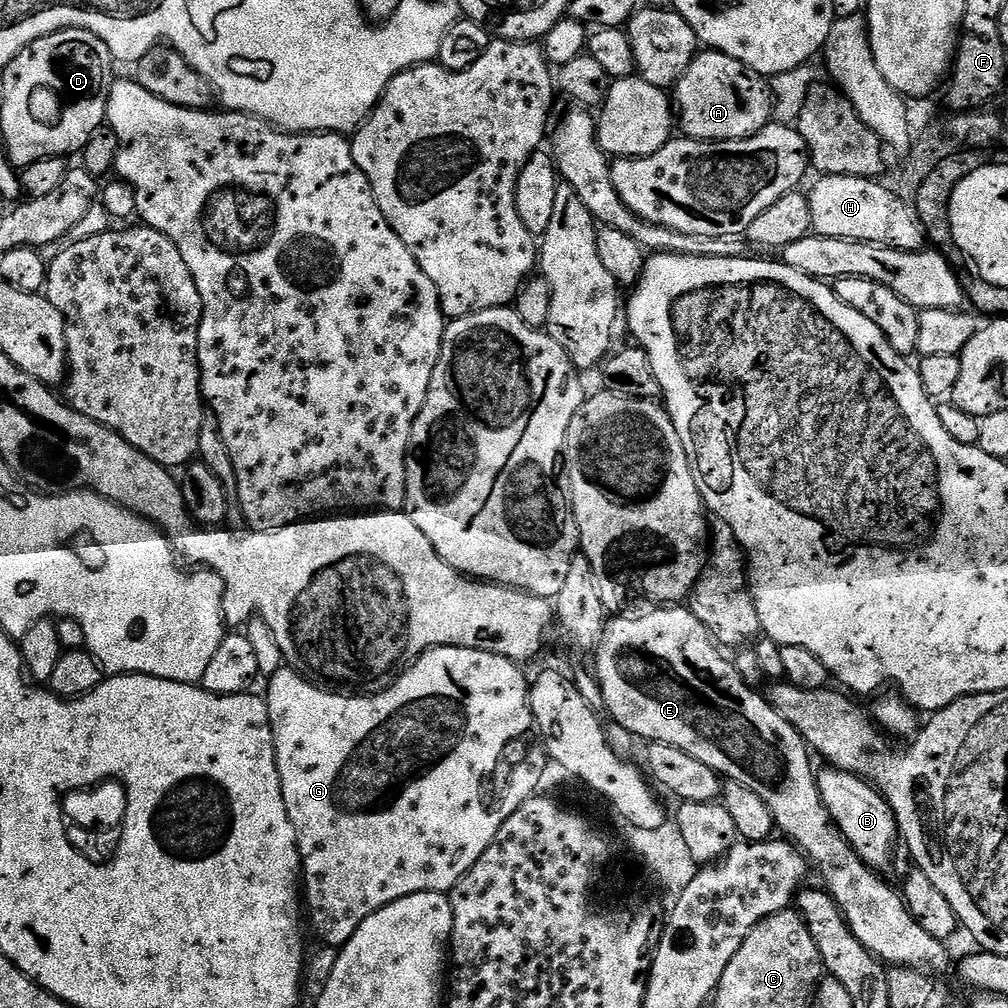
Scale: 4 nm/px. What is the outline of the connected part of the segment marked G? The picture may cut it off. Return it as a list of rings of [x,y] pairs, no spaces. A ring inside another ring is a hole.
[[[431,648],[428,652],[421,654],[421,656],[418,657],[418,659],[415,660],[414,663],[386,689],[386,691],[380,692],[376,696],[347,696],[344,694],[335,696],[335,694],[332,693],[335,691],[325,690],[323,687],[313,684],[312,681],[304,679],[303,676],[299,676],[287,666],[277,670],[277,672],[275,672],[275,674],[267,681],[268,692],[266,691],[266,703],[268,706],[268,717],[270,718],[270,726],[272,727],[272,733],[274,734],[276,765],[278,766],[278,774],[280,775],[280,781],[282,782],[282,798],[286,802],[286,810],[288,811],[287,823],[291,824],[292,829],[296,832],[296,845],[300,851],[300,862],[302,865],[302,896],[306,901],[306,916],[307,919],[308,916],[312,919],[312,928],[316,931],[317,938],[325,940],[333,950],[343,948],[344,943],[354,934],[354,930],[358,930],[358,926],[362,926],[362,922],[366,922],[366,918],[370,918],[370,914],[382,910],[390,902],[401,900],[410,894],[422,894],[423,892],[451,893],[453,886],[476,865],[478,858],[482,858],[482,854],[486,854],[488,847],[496,840],[496,835],[498,834],[502,820],[499,815],[496,817],[494,814],[496,812],[492,810],[500,810],[501,808],[504,808],[503,810],[511,810],[519,808],[523,801],[529,799],[529,797],[537,791],[536,783],[540,780],[540,767],[542,767],[543,764],[546,764],[546,753],[543,747],[538,743],[538,736],[534,731],[534,721],[532,719],[532,709],[530,707],[530,680],[527,680],[527,678],[524,677],[524,672],[520,668],[523,667],[521,667],[521,665],[515,660],[507,660],[498,654],[490,654],[489,652],[483,652],[482,650],[474,650],[473,648]],[[516,734],[518,734],[520,740],[526,742],[528,762],[524,762],[524,764],[514,772],[514,776],[510,778],[510,782],[504,784],[504,794],[498,794],[496,798],[488,798],[487,808],[481,801],[480,775],[491,769],[492,765],[496,763],[496,758],[499,756],[500,749],[503,748],[504,742],[512,739],[512,736],[516,736]]]

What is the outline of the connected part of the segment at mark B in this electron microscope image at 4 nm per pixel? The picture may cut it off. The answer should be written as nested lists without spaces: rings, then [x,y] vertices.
[[[831,766],[816,772],[816,785],[832,824],[851,844],[853,851],[873,870],[886,867],[892,843],[898,840],[896,816],[888,801],[868,781]]]

